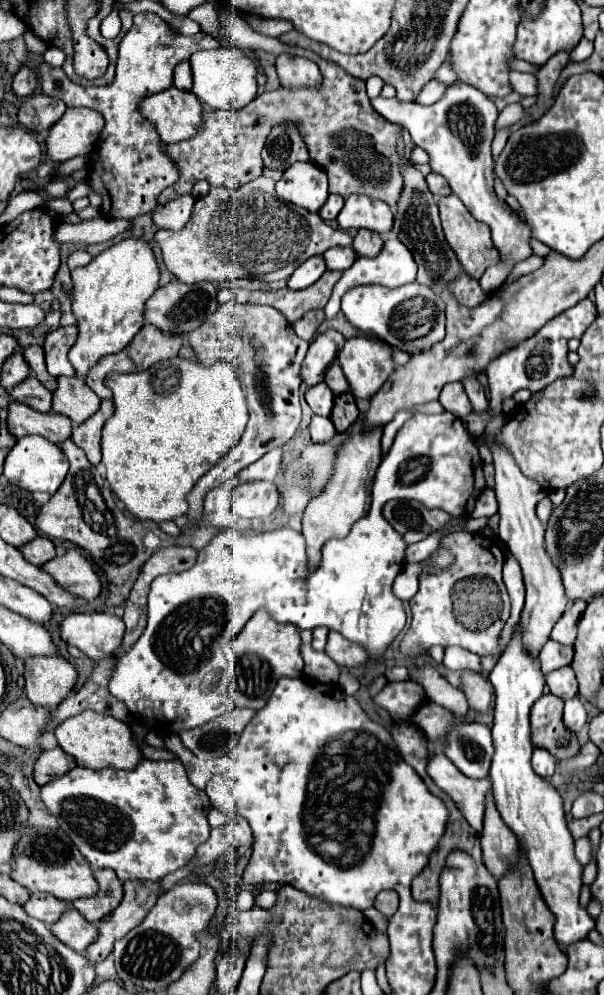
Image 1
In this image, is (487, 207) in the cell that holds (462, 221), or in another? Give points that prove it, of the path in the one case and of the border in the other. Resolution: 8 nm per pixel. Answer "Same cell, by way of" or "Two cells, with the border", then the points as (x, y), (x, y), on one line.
Two cells, with the border (452, 193), (455, 193), (461, 199), (461, 202), (465, 204), (469, 212), (479, 222), (489, 225), (492, 241), (496, 248)

